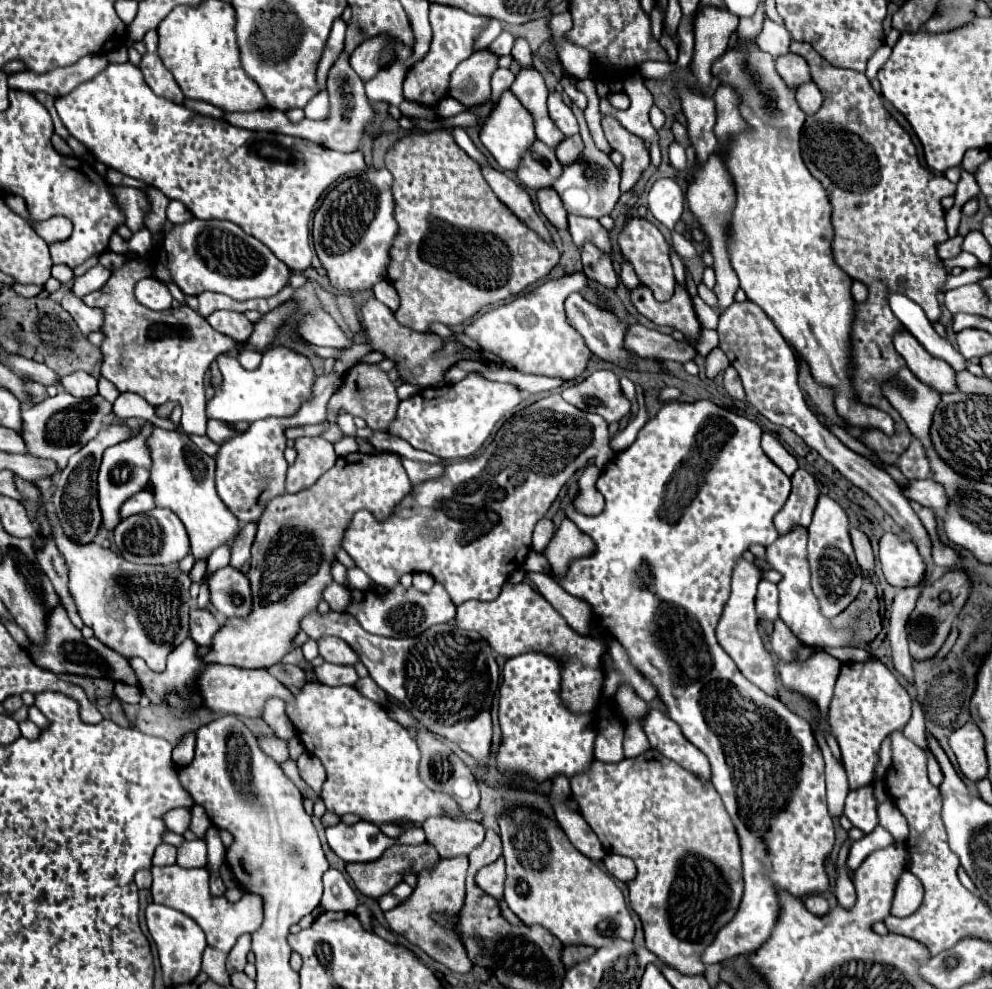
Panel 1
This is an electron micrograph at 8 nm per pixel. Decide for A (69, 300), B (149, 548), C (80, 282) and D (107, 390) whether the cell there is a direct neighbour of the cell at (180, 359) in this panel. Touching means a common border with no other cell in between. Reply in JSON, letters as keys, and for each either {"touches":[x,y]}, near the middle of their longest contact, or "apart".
{"A":{"touches":[94,308]},"B":"apart","C":{"touches":[100,288]},"D":{"touches":[110,382]}}

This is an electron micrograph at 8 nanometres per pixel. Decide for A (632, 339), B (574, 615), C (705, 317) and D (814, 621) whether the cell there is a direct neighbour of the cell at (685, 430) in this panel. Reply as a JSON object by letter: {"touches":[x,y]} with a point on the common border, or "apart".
{"A":"apart","B":{"touches":[571,595]},"C":"apart","D":{"touches":[772,542]}}

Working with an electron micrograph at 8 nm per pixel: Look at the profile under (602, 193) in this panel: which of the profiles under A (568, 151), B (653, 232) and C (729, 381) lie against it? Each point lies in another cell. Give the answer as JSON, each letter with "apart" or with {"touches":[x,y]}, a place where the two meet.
{"A":{"touches":[578,154]},"B":"apart","C":"apart"}

